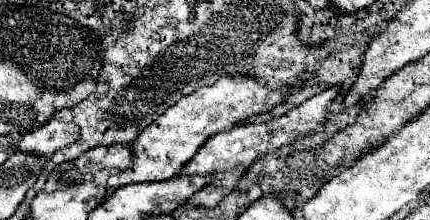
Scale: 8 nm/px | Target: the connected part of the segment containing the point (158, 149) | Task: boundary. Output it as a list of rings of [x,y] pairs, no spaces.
[[[221,76],[215,84],[203,86],[189,96],[175,102],[163,116],[149,124],[139,138],[131,144],[135,150],[131,168],[115,174],[107,182],[107,194],[113,194],[119,186],[133,182],[163,182],[183,170],[187,160],[197,154],[207,138],[231,130],[237,124],[253,122],[255,116],[271,114],[275,106],[285,100],[283,92],[275,92],[259,84],[253,76]]]

